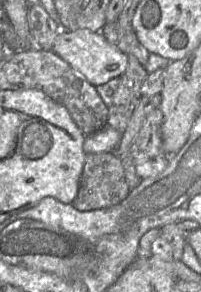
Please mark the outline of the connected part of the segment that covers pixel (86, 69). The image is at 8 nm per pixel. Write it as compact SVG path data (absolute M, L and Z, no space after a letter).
M61 29L54 41L52 51L95 87L120 77L128 66L128 55L110 44L101 31Z

